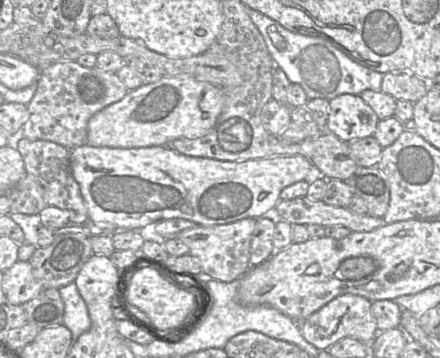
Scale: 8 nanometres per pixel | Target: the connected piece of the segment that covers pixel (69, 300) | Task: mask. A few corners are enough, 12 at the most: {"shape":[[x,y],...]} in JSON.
{"shape":[[75,282],[58,290],[74,342],[91,326]]}

